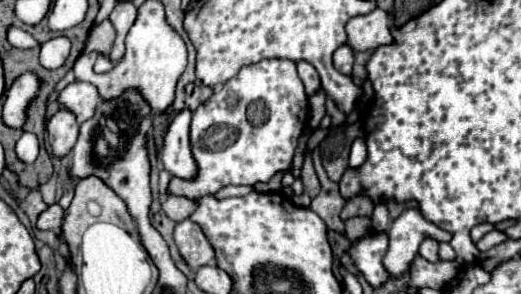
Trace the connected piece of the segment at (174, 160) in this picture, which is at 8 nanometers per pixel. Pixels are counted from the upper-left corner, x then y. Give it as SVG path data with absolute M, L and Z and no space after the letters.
M187 109L177 113L169 123L165 145L161 149L161 161L171 177L179 179L197 177L197 163L193 159L189 143L189 123L191 123L191 111Z

